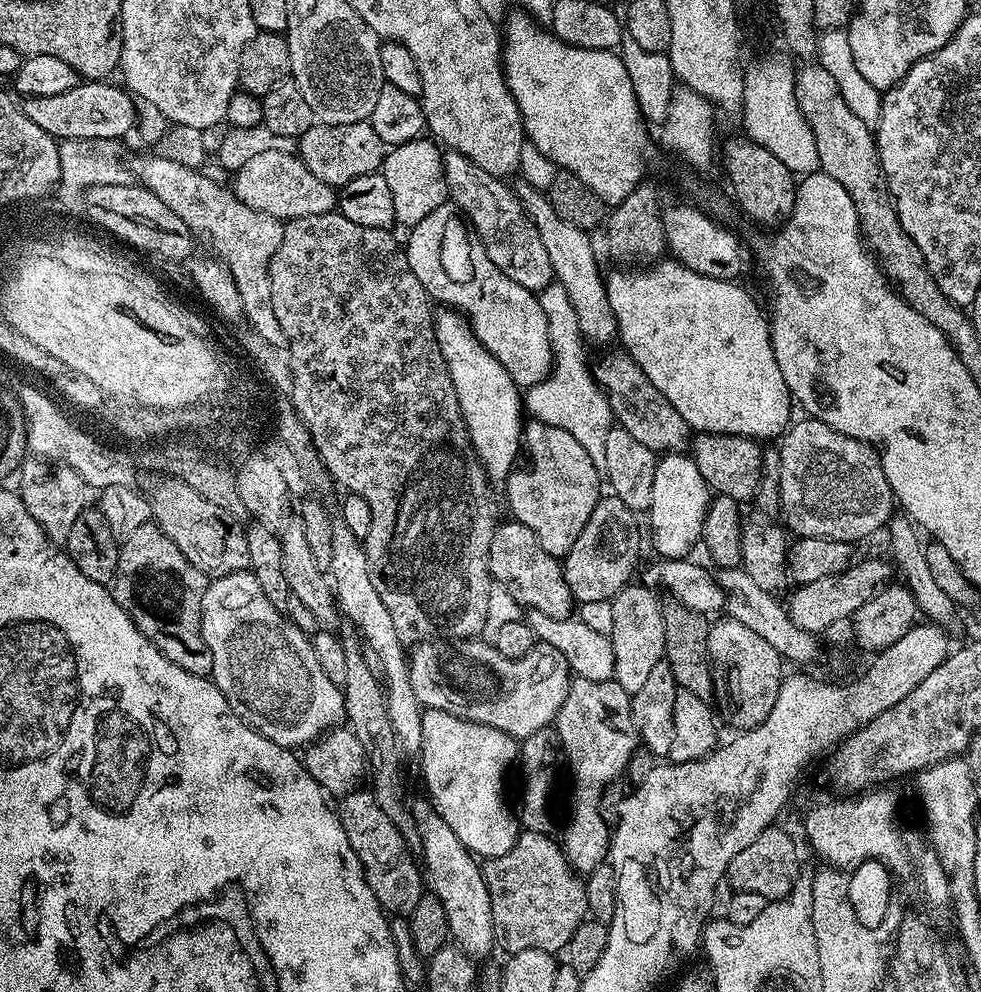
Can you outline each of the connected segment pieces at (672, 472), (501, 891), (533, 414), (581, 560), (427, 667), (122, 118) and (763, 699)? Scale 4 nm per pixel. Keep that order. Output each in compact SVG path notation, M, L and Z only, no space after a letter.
M664 454L656 461L654 470L654 491L646 513L648 524L652 527L652 544L656 547L656 556L665 560L680 560L692 547L701 543L704 535L704 519L708 513L710 489L708 483L698 474L698 466L688 454Z
M521 831L516 844L501 856L485 859L484 881L490 890L492 930L495 939L511 954L522 950L563 953L574 930L590 913L581 873L573 868L563 847L543 832Z
M553 282L538 295L550 334L552 371L546 379L523 393L523 407L531 419L546 422L546 426L558 426L558 430L566 430L566 434L570 434L582 445L582 450L590 454L594 470L603 474L606 470L606 434L614 427L610 402L604 389L596 383L590 359L584 354L586 340L581 335L578 315L564 287Z
M601 495L594 514L590 514L590 522L586 522L582 534L578 534L578 542L574 542L562 558L566 586L570 586L577 605L612 600L633 579L632 571L640 556L640 528L636 520L637 513L631 512L622 498Z
M484 638L423 640L411 649L408 673L417 704L424 708L453 712L461 720L494 726L494 730L502 730L517 741L525 740L530 734L549 727L555 721L570 683L570 669L566 658L562 658L562 654L554 650L554 646L538 642L530 650L530 654L522 658L506 658L506 654L498 654L494 645Z
M90 80L66 90L66 94L30 96L23 101L26 118L46 130L46 134L63 140L120 140L136 124L137 101L119 83Z
M723 618L708 629L708 659L712 661L712 670L717 681L728 687L728 708L732 713L728 720L736 730L747 730L762 726L766 718L770 718L770 710L774 710L774 702L778 702L780 682L786 675L785 661L762 638L754 634L750 626L731 618Z

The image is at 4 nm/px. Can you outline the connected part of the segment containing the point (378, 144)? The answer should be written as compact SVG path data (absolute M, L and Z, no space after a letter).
M359 120L353 124L322 124L317 122L310 130L306 130L306 134L299 136L298 144L300 144L299 158L312 171L314 178L333 186L343 186L354 178L362 178L371 172L380 172L386 155L386 146L382 142L382 138L378 138L378 134L374 134L374 126L368 120Z

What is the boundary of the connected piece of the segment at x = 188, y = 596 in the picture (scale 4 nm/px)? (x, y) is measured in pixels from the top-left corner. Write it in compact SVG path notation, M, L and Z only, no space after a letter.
M155 522L138 526L123 537L118 554L118 566L112 576L112 597L126 610L126 614L142 630L144 637L170 662L182 666L195 676L211 677L212 655L206 638L201 634L202 598L206 576L193 566L182 551L166 536Z

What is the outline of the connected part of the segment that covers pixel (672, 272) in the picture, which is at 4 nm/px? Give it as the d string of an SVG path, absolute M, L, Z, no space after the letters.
M661 258L643 270L620 270L624 272L607 273L604 281L608 292L610 307L617 320L618 340L624 343L623 351L641 366L646 378L665 395L674 409L685 418L692 430L697 433L713 432L714 434L734 434L735 436L749 436L757 442L772 442L784 435L793 423L792 408L794 401L792 391L786 386L786 378L782 378L782 370L778 370L778 358L774 358L772 349L772 334L770 320L762 309L756 305L756 300L736 280L719 280L707 277L706 274L695 273L675 258Z

